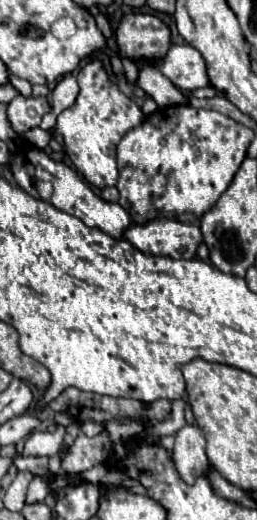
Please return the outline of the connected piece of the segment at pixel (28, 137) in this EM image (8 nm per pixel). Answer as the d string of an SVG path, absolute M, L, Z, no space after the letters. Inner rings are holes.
M41 127L29 129L29 131L27 131L27 133L23 133L21 137L23 137L31 147L37 147L37 149L45 149L45 147L49 145L49 141L51 141L49 131L43 131Z

